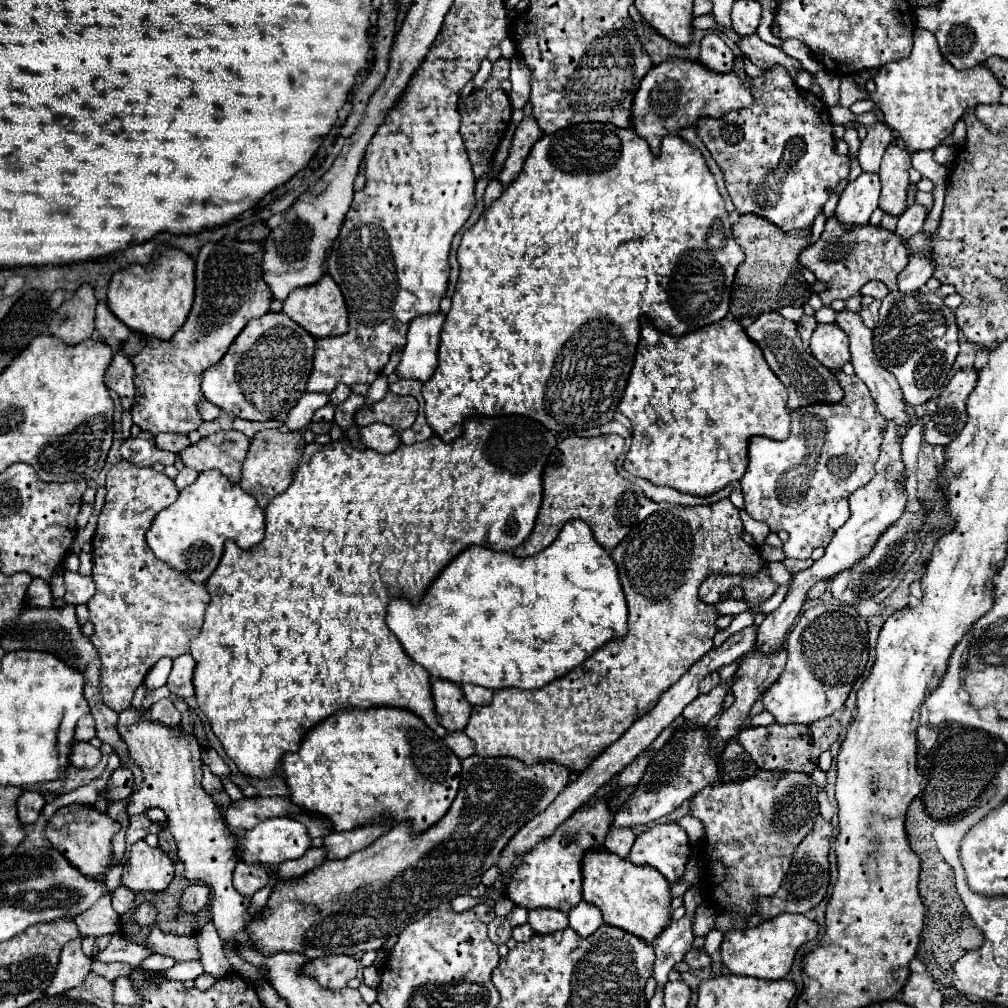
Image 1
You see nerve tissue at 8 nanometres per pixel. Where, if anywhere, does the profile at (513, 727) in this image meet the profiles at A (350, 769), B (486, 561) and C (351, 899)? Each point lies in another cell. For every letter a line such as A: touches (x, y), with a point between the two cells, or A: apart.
A: apart
B: touches (594, 650)
C: touches (523, 760)

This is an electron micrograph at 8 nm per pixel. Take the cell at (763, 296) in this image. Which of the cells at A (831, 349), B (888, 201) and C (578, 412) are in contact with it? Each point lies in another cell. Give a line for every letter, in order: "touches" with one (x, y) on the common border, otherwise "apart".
A: apart
B: apart
C: touches (739, 246)

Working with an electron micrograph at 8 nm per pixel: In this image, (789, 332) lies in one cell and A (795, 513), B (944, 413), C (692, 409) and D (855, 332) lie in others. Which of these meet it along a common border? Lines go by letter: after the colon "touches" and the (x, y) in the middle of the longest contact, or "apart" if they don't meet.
A: touches (824, 402)
B: apart
C: touches (770, 368)
D: apart

